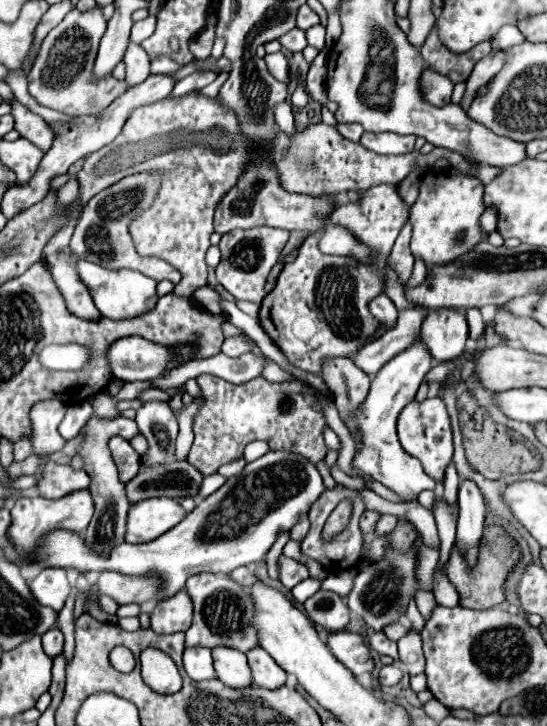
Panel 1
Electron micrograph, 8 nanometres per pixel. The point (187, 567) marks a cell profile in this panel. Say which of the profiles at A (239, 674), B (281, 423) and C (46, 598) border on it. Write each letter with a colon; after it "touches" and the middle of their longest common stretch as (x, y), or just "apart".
A: apart
B: touches (295, 452)
C: touches (54, 566)

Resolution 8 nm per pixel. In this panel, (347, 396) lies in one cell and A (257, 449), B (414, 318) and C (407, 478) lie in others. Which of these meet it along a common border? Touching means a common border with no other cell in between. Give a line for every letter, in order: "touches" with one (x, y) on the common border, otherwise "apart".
A: apart
B: touches (360, 368)
C: touches (363, 401)

